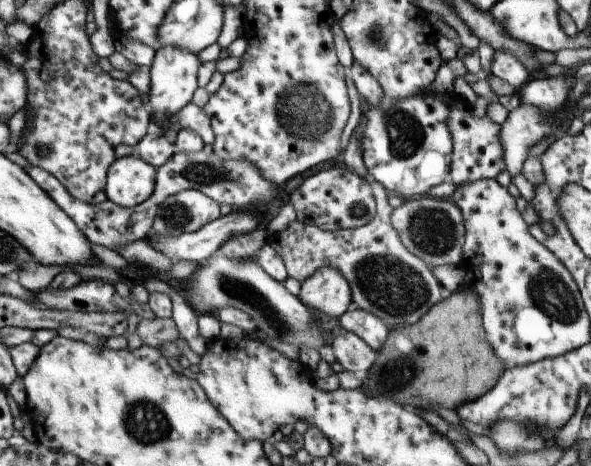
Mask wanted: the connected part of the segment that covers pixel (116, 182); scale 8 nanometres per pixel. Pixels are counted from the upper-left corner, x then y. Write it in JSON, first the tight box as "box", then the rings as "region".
{"box":[107,155,157,208],"region":[[[132,155],[116,159],[107,172],[107,200],[124,208],[142,204],[153,195],[157,169]]]}

